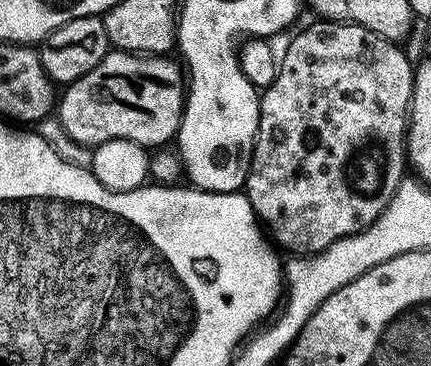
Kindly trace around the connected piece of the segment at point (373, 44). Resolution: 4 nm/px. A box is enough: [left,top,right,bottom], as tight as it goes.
[244,22,414,254]

